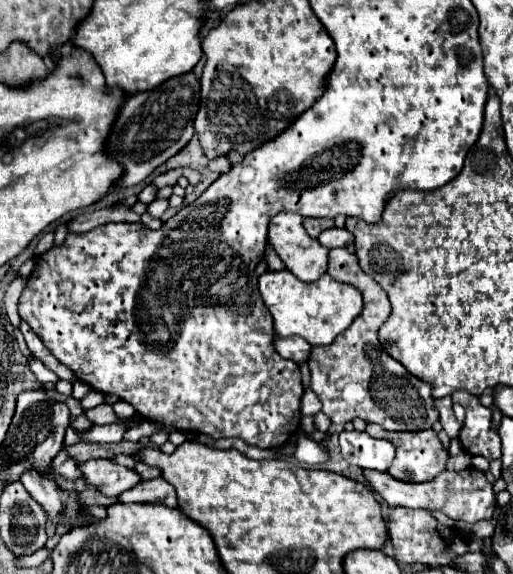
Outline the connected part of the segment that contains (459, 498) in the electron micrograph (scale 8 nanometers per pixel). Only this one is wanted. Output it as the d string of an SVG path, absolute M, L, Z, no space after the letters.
M364 469L366 481L372 485L372 489L388 503L396 507L410 507L410 509L436 509L448 515L450 519L460 519L466 523L476 523L482 519L490 519L496 509L494 489L478 469L464 469L464 471L446 471L436 477L436 481L430 483L406 483L400 479L394 479L388 473L380 473L374 469Z

